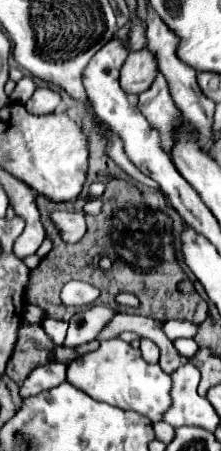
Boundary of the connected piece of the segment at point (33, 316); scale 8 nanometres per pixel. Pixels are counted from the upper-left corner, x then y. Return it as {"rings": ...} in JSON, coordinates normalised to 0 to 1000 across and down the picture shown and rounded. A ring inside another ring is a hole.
{"rings":[[[122,676],[104,705],[127,714],[154,714],[154,718],[181,718],[204,705],[195,690],[181,681],[154,676]]]}

